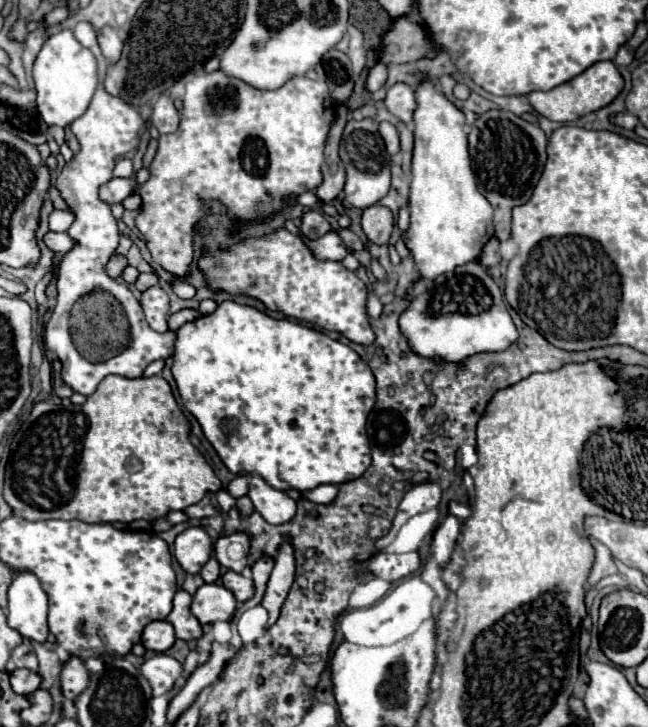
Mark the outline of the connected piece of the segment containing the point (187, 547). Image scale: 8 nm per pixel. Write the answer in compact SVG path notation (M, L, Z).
M202 526L188 528L174 542L174 556L186 574L198 574L212 554L212 540Z

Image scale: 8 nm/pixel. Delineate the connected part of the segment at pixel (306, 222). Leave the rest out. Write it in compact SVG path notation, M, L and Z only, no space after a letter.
M310 210L310 212L306 212L306 214L302 216L302 226L300 226L300 230L302 230L304 236L308 236L308 238L314 240L314 238L320 238L320 236L324 236L326 232L330 232L332 226L330 226L330 222L326 220L326 216L324 216L322 212Z

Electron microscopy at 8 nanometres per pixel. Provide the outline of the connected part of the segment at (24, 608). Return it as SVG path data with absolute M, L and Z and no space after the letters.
M14 574L8 590L8 624L24 638L44 644L48 638L48 596L34 574Z

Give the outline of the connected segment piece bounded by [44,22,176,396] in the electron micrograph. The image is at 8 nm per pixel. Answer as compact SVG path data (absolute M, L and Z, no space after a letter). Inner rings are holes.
M78 22L72 32L82 46L88 46L88 50L94 52L98 60L100 80L86 114L70 124L70 130L80 142L80 152L70 162L66 162L56 180L56 188L62 192L70 210L76 214L76 220L72 228L68 228L68 234L78 244L68 254L64 254L64 260L58 266L58 302L44 328L44 344L52 352L54 347L56 351L61 351L58 358L62 362L64 382L74 392L90 396L96 386L110 374L138 378L144 374L150 362L172 356L176 334L170 330L166 334L154 332L144 318L140 302L134 298L128 286L112 280L104 270L106 262L118 246L120 232L116 226L116 218L110 212L110 206L98 198L98 188L112 178L114 158L138 146L138 130L144 122L134 106L106 94L102 78L106 76L108 64L98 48L92 24ZM58 340L64 340L64 343L54 346L54 342Z

